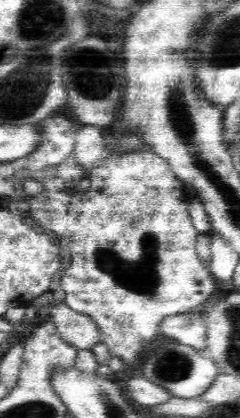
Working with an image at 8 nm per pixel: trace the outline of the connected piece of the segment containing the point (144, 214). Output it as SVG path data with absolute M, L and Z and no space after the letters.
M135 149L129 151L127 154L109 155L102 159L101 164L97 168L93 168L90 172L90 188L84 193L71 194L70 191L55 192L53 196L53 190L45 190L33 180L27 180L24 182L24 207L29 210L31 218L36 226L40 226L43 230L51 230L53 234L60 236L63 240L61 251L65 254L66 261L63 267L63 276L60 281L60 287L66 293L64 299L67 306L73 311L82 312L87 316L91 316L95 325L98 326L100 342L107 345L110 353L114 356L118 356L126 363L132 363L135 359L141 357L141 352L144 354L143 346L151 344L155 340L155 336L159 335L159 325L165 318L169 316L175 316L177 314L184 314L203 304L205 300L211 298L213 290L215 290L215 284L217 280L212 276L212 272L207 265L207 262L203 262L197 252L197 236L200 232L194 227L192 218L190 217L189 199L191 195L185 192L185 184L181 180L175 177L173 169L168 162L157 156L151 149Z

